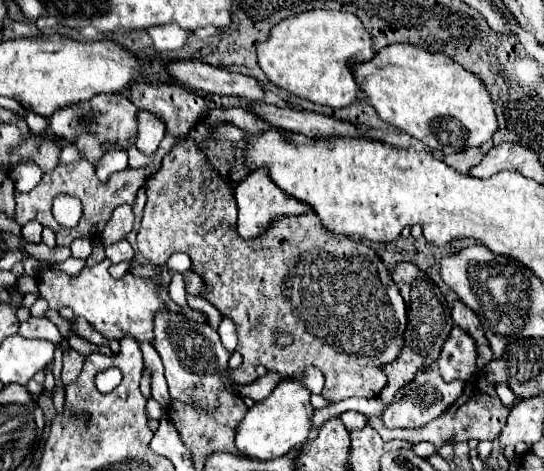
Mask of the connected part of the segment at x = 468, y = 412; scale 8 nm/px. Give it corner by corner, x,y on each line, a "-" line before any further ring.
478,376
470,384
464,386
462,396
456,400
456,404
452,404
452,408
446,410
446,414
442,414
440,418
432,420
424,428
418,428
418,430
408,430
408,428
406,430
388,430
378,416
372,416
368,424
372,428
376,428
386,442
394,440
394,438
410,440
410,442
426,440
426,442
432,442
436,446
436,450
440,450
446,444
446,440
450,440
450,438
454,438
456,442
468,442
472,438
476,438
478,441
493,441
498,438
501,429
506,423
509,412
510,409
500,402
494,386
484,376

